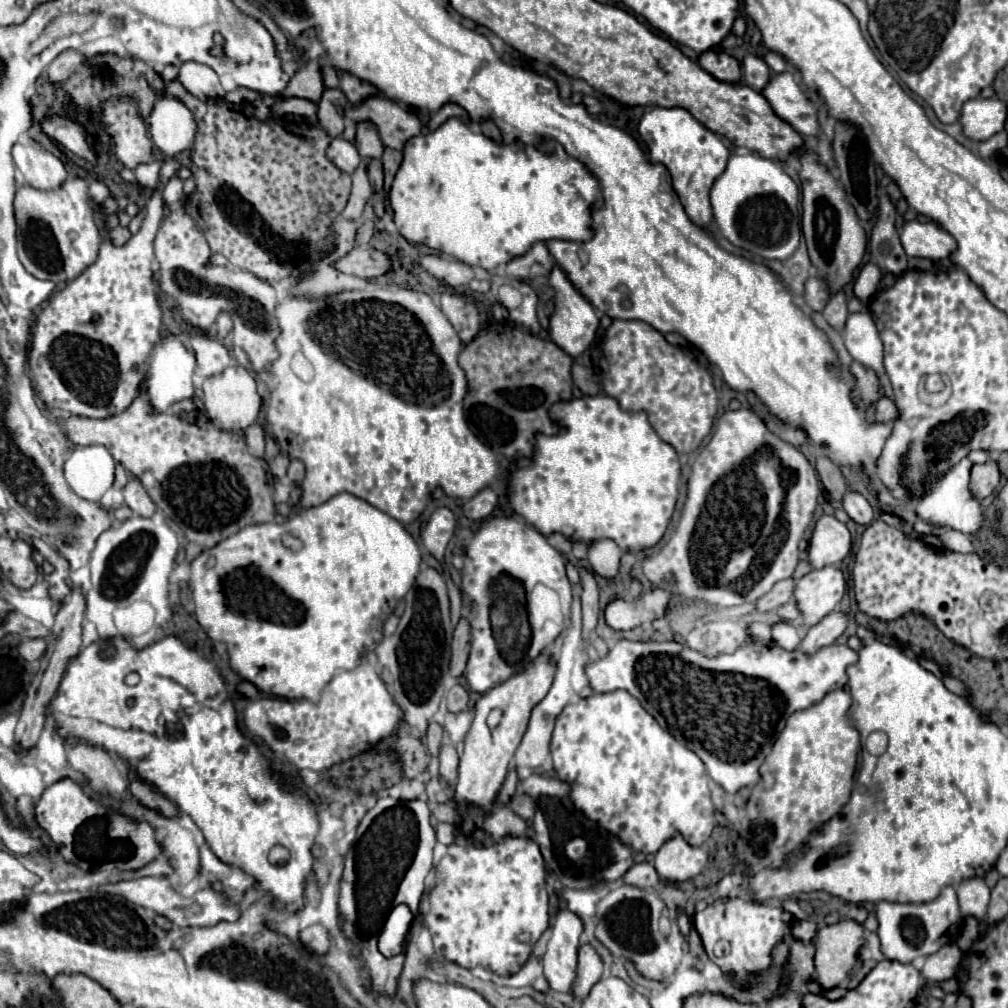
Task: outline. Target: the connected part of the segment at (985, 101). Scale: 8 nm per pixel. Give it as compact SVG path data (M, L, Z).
M973 98L963 104L961 126L971 140L987 140L1001 132L1007 120L1007 104L999 98Z

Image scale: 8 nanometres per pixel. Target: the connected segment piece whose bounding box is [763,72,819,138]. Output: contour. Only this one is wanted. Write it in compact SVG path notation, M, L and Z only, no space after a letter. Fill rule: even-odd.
M791 72L773 74L771 82L763 90L763 96L769 100L771 108L779 118L789 122L803 136L819 136L819 118L815 104L807 98L801 84L793 78Z

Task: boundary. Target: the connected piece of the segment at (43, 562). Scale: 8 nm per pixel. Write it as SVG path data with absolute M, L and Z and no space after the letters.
M25 538L25 540L29 540L33 544L35 562L39 562L39 566L47 572L45 580L49 582L51 598L61 602L73 588L73 582L71 582L71 576L69 576L71 568L67 564L67 560L63 556L59 556L59 552L43 540L33 540L33 538Z

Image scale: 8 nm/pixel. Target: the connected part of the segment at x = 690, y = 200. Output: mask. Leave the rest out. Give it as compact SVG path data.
M651 108L639 122L639 136L649 148L651 162L661 162L667 166L673 178L673 188L691 218L697 226L707 226L711 220L711 204L709 204L709 190L715 178L725 170L729 160L729 148L725 146L723 138L695 120L683 108Z

